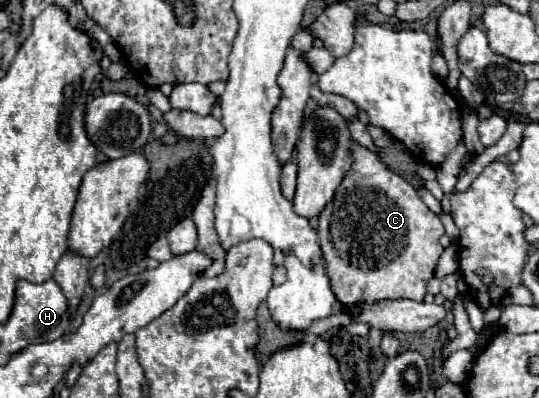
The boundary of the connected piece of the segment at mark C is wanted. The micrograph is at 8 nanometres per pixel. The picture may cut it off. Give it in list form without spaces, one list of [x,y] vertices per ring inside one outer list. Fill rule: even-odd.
[[[351,141],[353,165],[335,191],[333,201],[319,215],[319,241],[325,257],[325,269],[335,297],[341,303],[379,301],[379,299],[413,299],[423,301],[425,285],[433,277],[437,259],[443,251],[439,237],[445,233],[439,217],[419,199],[415,187],[397,173],[389,171],[379,157]]]

